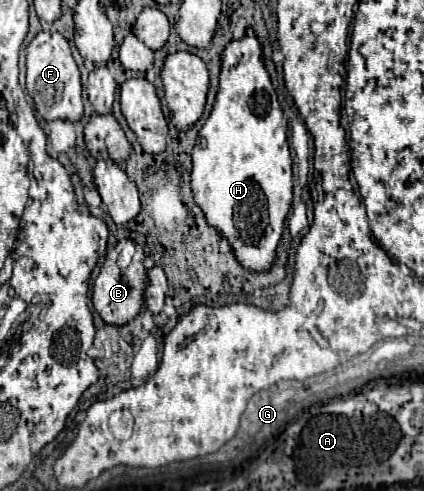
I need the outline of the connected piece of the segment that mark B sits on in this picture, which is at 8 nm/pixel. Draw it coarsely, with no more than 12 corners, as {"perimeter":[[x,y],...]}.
{"perimeter":[[119,241],[93,285],[105,323],[125,325],[145,291],[143,247]]}

